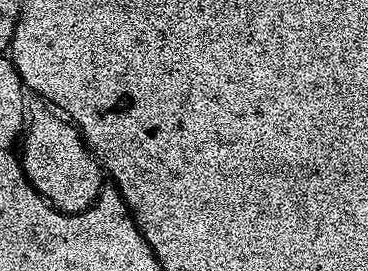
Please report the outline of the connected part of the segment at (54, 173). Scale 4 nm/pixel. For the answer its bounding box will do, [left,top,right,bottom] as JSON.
[22,93,106,214]

